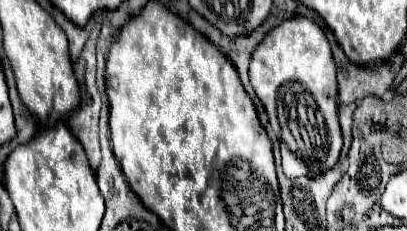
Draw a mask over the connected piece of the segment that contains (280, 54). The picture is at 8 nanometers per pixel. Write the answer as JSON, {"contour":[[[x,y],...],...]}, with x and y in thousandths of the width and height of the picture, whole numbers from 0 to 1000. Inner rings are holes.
{"contour":[[[720,69],[676,113],[627,208],[612,286],[617,372],[646,442],[661,528],[690,606],[695,745],[715,771],[779,762],[823,719],[843,606],[828,519],[823,268],[789,113],[749,69]],[[695,537],[725,580],[725,658],[695,606]]]}

